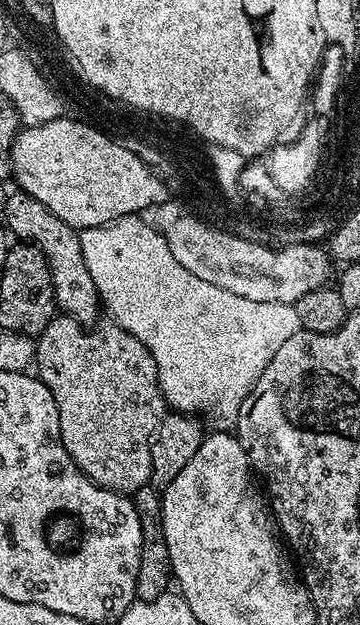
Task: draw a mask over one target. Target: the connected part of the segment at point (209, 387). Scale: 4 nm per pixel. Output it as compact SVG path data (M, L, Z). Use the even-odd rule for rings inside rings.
M139 215L122 217L116 221L110 221L104 225L98 225L92 229L84 229L79 233L79 242L81 243L81 253L85 255L86 266L89 267L89 273L93 275L94 283L99 288L99 296L102 304L112 313L114 324L119 325L129 335L133 335L144 347L151 352L153 359L157 363L159 372L159 386L163 392L163 399L172 410L188 415L202 415L208 422L216 421L216 426L227 427L230 421L238 422L260 375L269 367L269 359L277 355L277 350L289 340L289 335L300 332L299 316L294 305L285 303L257 303L253 299L245 299L241 295L233 295L233 291L225 291L221 287L215 287L213 283L207 283L205 279L199 279L181 265L173 257L173 251L167 246L167 238L162 232L159 233L151 225L143 222L144 218Z

